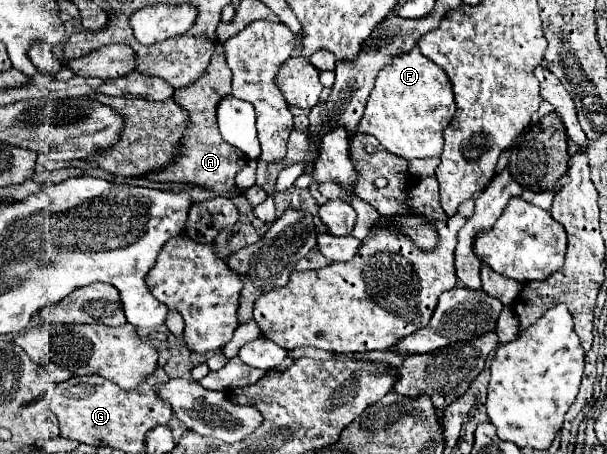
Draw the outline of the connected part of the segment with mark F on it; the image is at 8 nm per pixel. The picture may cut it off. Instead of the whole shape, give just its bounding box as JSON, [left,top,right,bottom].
[355,46,455,160]

